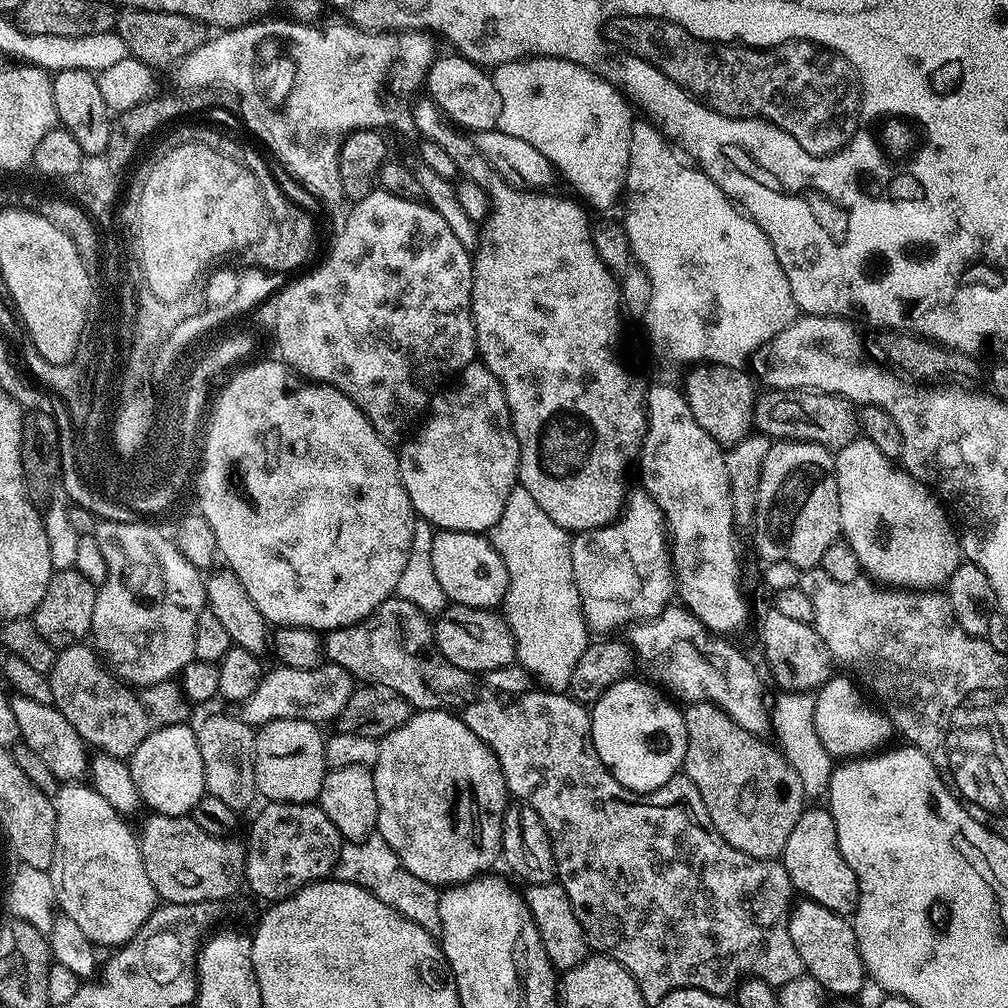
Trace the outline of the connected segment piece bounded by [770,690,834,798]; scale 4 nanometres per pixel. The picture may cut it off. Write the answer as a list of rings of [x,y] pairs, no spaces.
[[[777,691],[776,701],[770,704],[770,715],[774,736],[780,739],[779,747],[788,762],[788,767],[793,768],[804,787],[805,797],[823,797],[828,791],[828,779],[834,771],[834,758],[822,746],[814,726],[813,697],[806,692]]]

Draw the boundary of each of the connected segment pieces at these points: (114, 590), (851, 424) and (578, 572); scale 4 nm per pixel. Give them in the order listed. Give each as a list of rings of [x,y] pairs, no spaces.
[[[101,519],[97,523],[94,535],[98,542],[98,550],[102,550],[102,558],[105,559],[106,564],[106,578],[103,584],[99,585],[96,601],[94,602],[94,614],[92,615],[90,636],[91,639],[96,639],[94,641],[95,647],[102,653],[103,659],[114,669],[115,675],[134,686],[160,684],[163,680],[172,680],[179,677],[183,673],[184,667],[194,658],[194,626],[198,626],[198,614],[206,611],[206,580],[201,569],[193,566],[169,537],[167,540],[167,535],[164,532],[150,530],[144,522],[120,523]]]
[[[794,388],[764,391],[756,398],[754,428],[773,441],[821,444],[823,448],[839,450],[861,435],[857,405],[842,396]]]
[[[642,486],[629,491],[619,519],[589,532],[575,533],[571,542],[580,611],[593,633],[612,634],[623,624],[651,622],[669,607],[668,599],[674,596],[674,569],[666,521],[654,498]]]

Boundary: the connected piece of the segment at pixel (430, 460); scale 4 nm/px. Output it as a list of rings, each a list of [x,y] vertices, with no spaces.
[[[479,362],[467,364],[456,382],[456,388],[433,399],[430,415],[419,425],[420,433],[418,428],[415,435],[399,445],[400,477],[419,519],[427,520],[440,530],[484,534],[496,525],[510,490],[517,487],[520,443],[512,432],[512,417],[504,391],[488,368]]]

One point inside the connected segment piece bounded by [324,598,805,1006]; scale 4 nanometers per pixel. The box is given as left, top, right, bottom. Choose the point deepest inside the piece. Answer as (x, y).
(654, 886)

